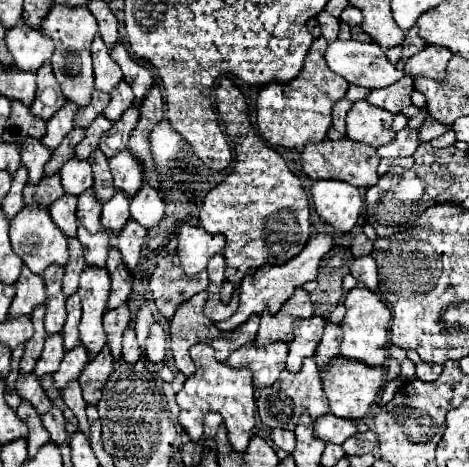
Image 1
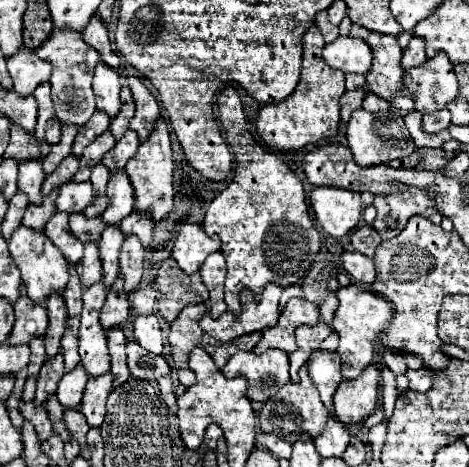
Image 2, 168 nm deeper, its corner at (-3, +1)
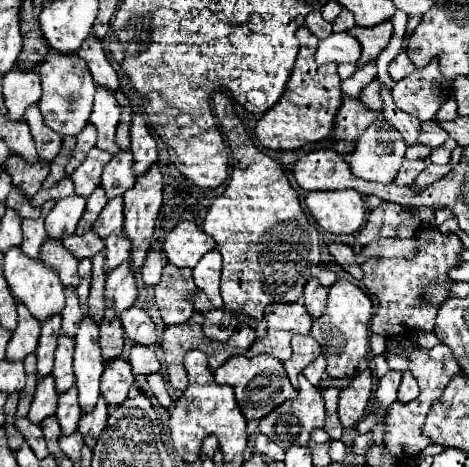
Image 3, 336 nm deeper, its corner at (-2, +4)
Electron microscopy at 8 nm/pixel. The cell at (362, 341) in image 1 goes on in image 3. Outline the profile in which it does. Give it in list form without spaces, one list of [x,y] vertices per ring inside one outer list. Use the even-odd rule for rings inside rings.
[[[339,279],[329,289],[329,299],[325,313],[315,319],[311,335],[319,341],[321,353],[327,357],[327,375],[329,377],[347,377],[351,375],[357,365],[367,357],[369,351],[369,335],[371,335],[371,315],[373,315],[373,301],[365,295],[357,285],[347,279]]]

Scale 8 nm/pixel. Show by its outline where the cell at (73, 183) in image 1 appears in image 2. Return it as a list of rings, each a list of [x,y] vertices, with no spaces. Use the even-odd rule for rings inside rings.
[[[68,182],[60,188],[58,200],[56,200],[56,210],[58,212],[66,212],[66,214],[74,214],[74,212],[82,212],[94,198],[94,190],[90,182]]]

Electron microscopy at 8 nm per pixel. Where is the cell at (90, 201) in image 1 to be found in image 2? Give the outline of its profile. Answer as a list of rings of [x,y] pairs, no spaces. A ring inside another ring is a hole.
[[[72,214],[72,218],[70,218],[70,232],[84,244],[98,242],[104,228],[106,226],[104,226],[104,222],[100,222],[100,218],[84,218],[82,214]]]

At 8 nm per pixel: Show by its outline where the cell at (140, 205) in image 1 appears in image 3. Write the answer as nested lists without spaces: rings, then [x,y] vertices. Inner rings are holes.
[[[109,235],[105,239],[105,271],[113,271],[119,263],[129,259],[131,255],[131,243],[127,235]]]

